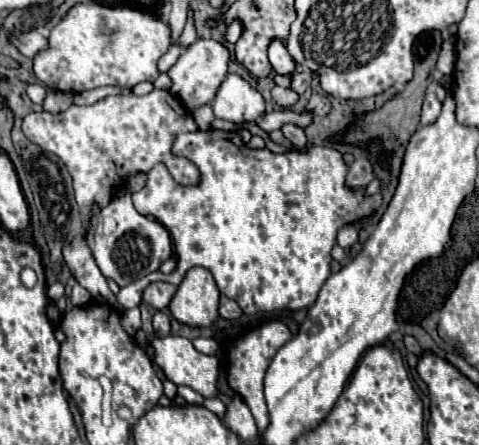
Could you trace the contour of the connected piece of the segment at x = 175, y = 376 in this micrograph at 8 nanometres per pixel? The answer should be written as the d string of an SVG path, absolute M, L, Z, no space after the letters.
M155 336L151 340L151 348L153 348L153 360L155 364L163 370L163 374L175 382L177 386L189 386L195 392L199 392L201 396L209 398L209 396L217 396L217 374L219 374L219 360L215 356L207 356L201 354L193 348L191 340L183 338L183 336Z

